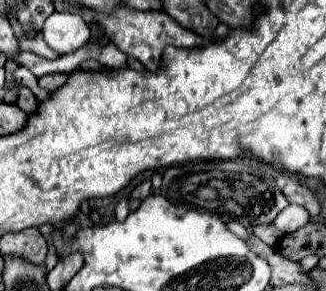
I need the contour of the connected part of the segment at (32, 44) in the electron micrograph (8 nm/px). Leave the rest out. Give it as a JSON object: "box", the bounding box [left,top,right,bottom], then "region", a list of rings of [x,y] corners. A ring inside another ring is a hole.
{"box":[20,36,58,58],"region":[[[42,36],[38,38],[20,38],[20,50],[26,50],[26,52],[34,52],[38,56],[44,56],[44,58],[58,58],[56,52],[52,52],[46,42],[42,40]]]}

